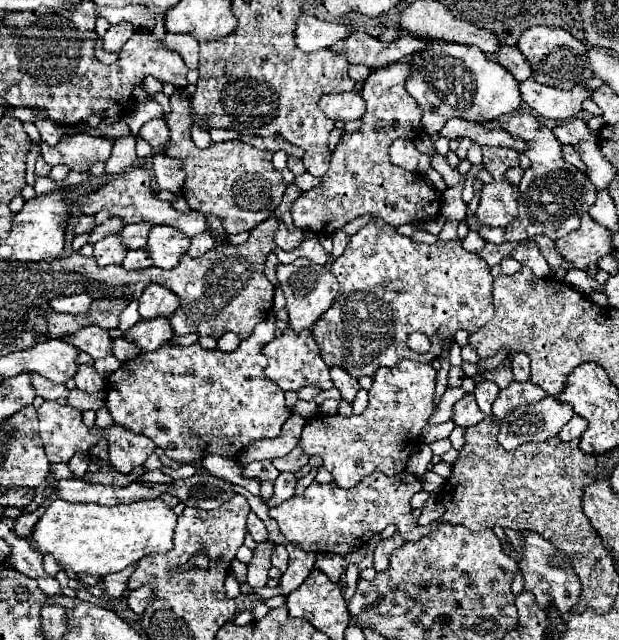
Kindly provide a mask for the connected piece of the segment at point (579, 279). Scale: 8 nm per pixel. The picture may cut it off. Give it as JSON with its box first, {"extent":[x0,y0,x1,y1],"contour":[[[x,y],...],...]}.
{"extent":[565,270,603,294],"contour":[[[569,270],[567,274],[565,274],[565,282],[567,284],[571,284],[571,286],[575,286],[577,290],[581,290],[581,292],[585,292],[585,294],[589,294],[589,292],[593,292],[593,290],[599,290],[599,292],[603,292],[603,286],[601,284],[597,284],[597,280],[593,280],[593,278],[589,278],[585,272],[581,272],[581,270]]]}

